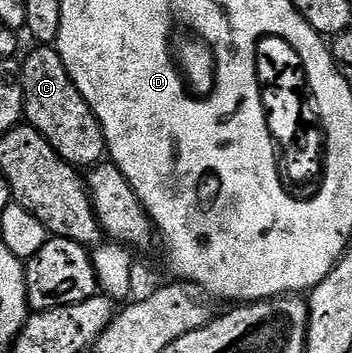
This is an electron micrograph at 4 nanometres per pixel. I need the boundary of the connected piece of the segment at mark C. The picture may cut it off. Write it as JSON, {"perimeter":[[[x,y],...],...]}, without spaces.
{"perimeter":[[[42,44],[34,50],[25,59],[20,62],[20,73],[22,75],[22,91],[24,92],[24,118],[52,148],[68,164],[76,168],[89,168],[96,165],[97,162],[103,161],[107,157],[106,137],[102,131],[102,125],[99,124],[98,118],[92,112],[88,100],[76,88],[72,76],[68,76],[68,68],[64,68],[64,60],[58,55],[57,49],[50,44]]]}

